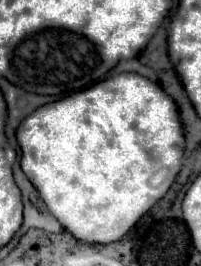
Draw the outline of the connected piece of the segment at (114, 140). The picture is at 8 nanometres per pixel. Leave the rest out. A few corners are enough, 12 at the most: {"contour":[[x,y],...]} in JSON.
{"contour":[[118,73],[16,129],[84,243],[120,241],[182,169],[164,89]]}

